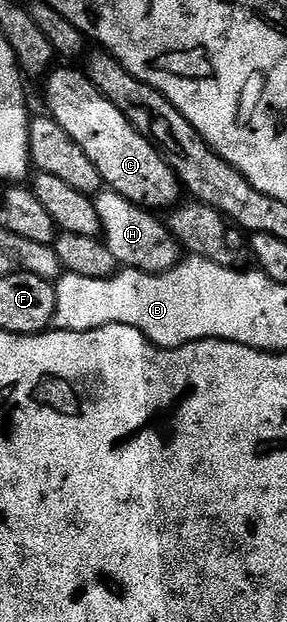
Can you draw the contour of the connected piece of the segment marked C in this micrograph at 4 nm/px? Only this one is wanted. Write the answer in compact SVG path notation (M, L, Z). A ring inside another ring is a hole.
M51 69L45 79L45 81L47 80L46 106L50 109L47 110L49 117L54 118L60 124L60 128L64 128L64 132L68 132L68 136L72 136L72 140L76 140L76 144L80 144L80 148L84 148L84 156L88 156L88 160L92 160L92 164L96 164L103 183L120 196L124 196L129 202L134 202L137 206L151 212L162 212L158 210L164 209L163 211L165 211L167 208L173 207L179 201L180 183L170 165L158 153L157 146L153 146L128 121L124 112L120 112L120 108L116 108L116 104L112 104L90 83L89 77L83 71L81 74L78 70L58 69Z

